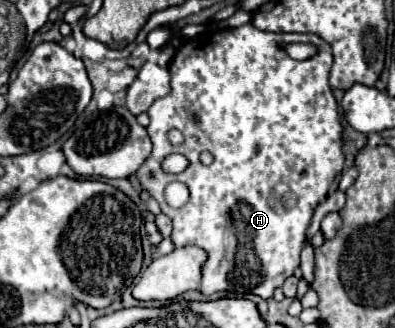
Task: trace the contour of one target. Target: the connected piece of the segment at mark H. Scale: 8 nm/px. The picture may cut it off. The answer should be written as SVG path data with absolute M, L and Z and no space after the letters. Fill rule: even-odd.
M251 22L239 28L207 30L201 36L189 38L177 48L169 62L173 92L157 98L147 110L151 118L147 132L153 142L153 152L137 170L137 176L141 186L159 202L163 214L173 220L171 238L175 246L195 244L209 254L199 286L203 294L211 296L227 290L237 294L257 294L267 300L299 266L299 252L313 212L327 198L345 160L343 126L339 122L335 96L327 82L331 64L331 46L323 38L315 34L263 32L255 30ZM291 42L315 44L317 54L307 60L293 60L281 50L281 44ZM173 128L185 138L179 146L173 146L167 138ZM203 150L213 154L211 166L199 162ZM173 152L183 154L189 160L189 168L181 174L163 174L161 160ZM173 180L187 184L191 192L191 198L183 208L171 208L163 198L165 186Z

